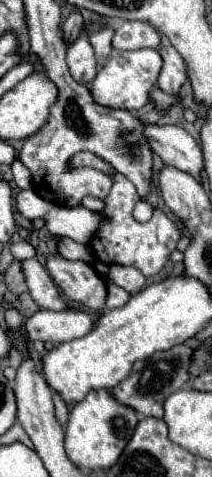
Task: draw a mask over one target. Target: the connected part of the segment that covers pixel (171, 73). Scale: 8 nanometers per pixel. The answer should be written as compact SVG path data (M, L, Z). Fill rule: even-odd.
M163 44L159 50L161 58L163 58L163 68L159 72L157 78L157 86L169 94L179 94L181 84L187 80L187 68L185 62L181 58L181 54L171 46L171 44Z

